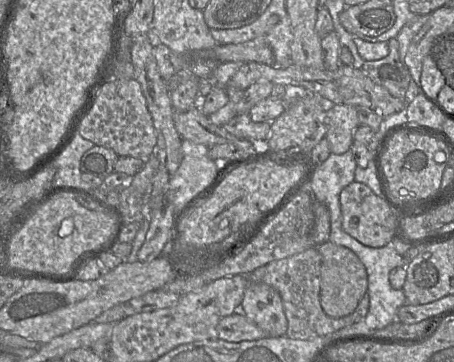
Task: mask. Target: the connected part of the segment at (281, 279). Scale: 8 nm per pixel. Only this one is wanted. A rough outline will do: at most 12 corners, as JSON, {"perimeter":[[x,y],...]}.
{"perimeter":[[317,247],[261,266],[248,281],[278,291],[286,336],[311,340],[360,322],[352,314],[326,315],[320,304]]}

